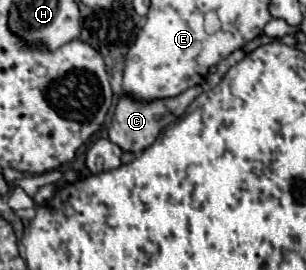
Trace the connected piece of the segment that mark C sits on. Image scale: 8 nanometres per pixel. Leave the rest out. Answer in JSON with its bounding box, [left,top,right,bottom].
[108,87,202,153]

